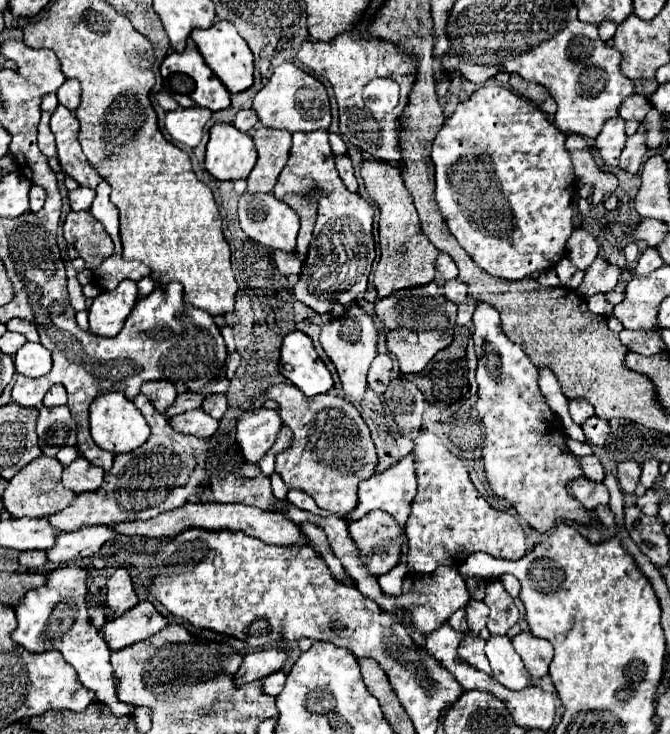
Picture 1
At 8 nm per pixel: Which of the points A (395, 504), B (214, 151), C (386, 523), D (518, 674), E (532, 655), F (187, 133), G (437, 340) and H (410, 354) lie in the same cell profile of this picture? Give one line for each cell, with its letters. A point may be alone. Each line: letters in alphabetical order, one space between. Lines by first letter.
A
B
C
D
E
F
G H

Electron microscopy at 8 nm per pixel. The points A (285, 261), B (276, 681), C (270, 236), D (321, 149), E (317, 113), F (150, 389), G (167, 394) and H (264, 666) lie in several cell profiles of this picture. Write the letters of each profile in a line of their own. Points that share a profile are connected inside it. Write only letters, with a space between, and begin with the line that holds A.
A
B
C
D
E
F G
H

